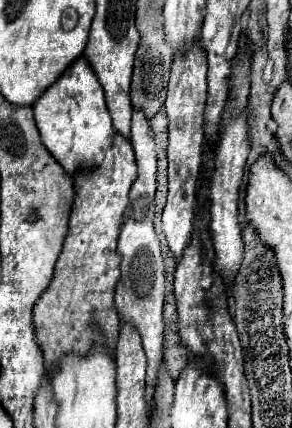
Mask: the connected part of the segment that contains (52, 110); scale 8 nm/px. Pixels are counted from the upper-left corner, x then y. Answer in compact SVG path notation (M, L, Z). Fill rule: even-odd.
M77 59L49 89L43 97L39 97L37 105L33 107L35 121L41 133L41 141L45 143L47 151L59 159L65 173L71 177L77 171L97 167L105 151L113 145L115 129L111 125L111 115L105 107L103 87L97 81L93 69L89 67L87 59Z

